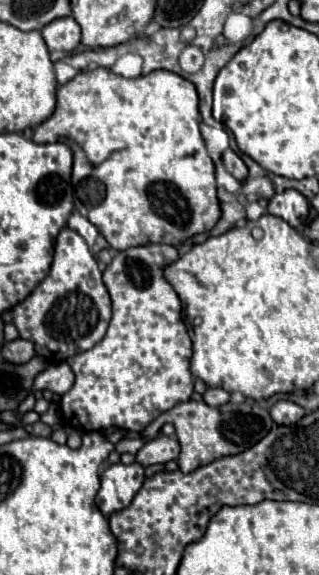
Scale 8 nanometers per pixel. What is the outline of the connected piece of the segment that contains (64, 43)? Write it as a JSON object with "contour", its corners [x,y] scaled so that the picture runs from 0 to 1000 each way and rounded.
{"contour":[[[226,28],[182,31],[132,49],[132,66],[157,90],[226,90],[251,73],[251,45]]]}

